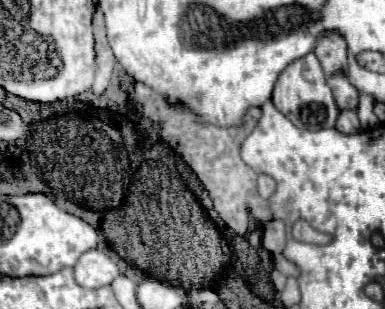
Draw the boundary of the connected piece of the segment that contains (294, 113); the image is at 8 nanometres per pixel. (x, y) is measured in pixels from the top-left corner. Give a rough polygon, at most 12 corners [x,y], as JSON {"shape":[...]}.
{"shape":[[314,52],[294,60],[272,102],[292,124],[320,130],[340,112]]}

